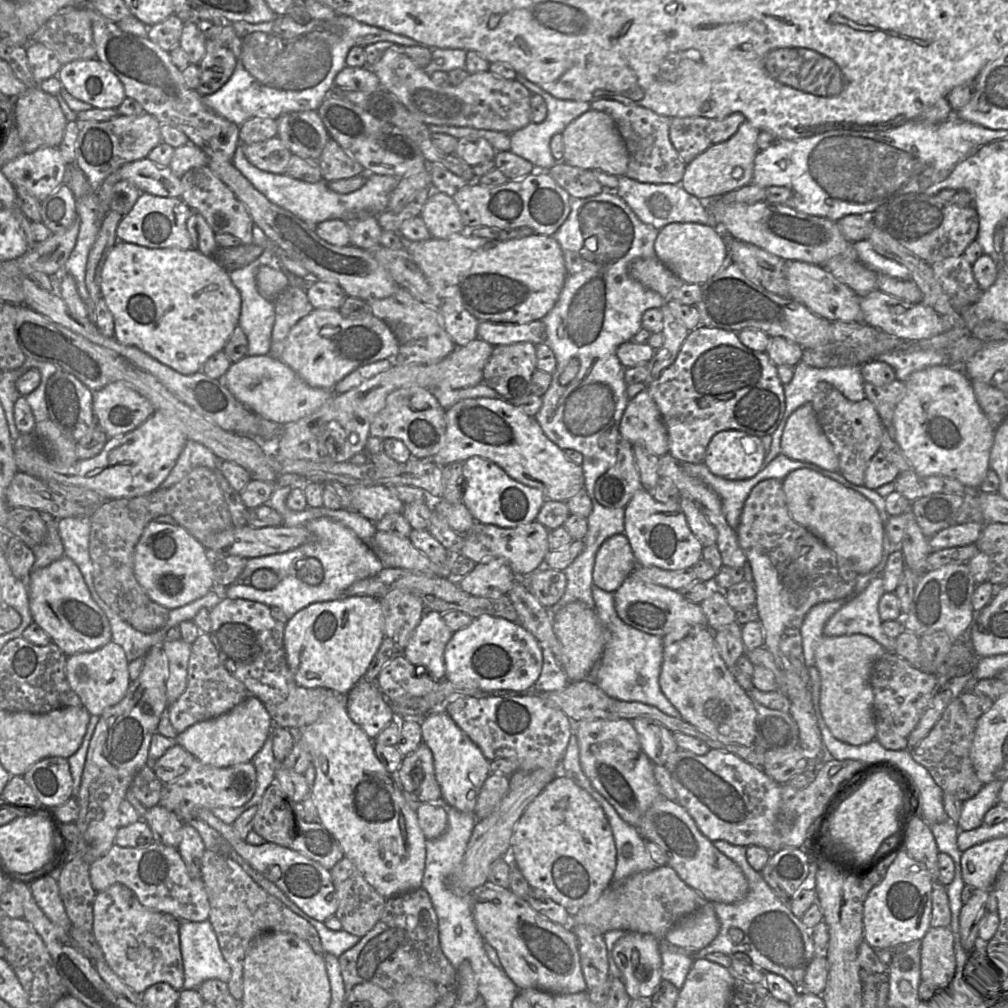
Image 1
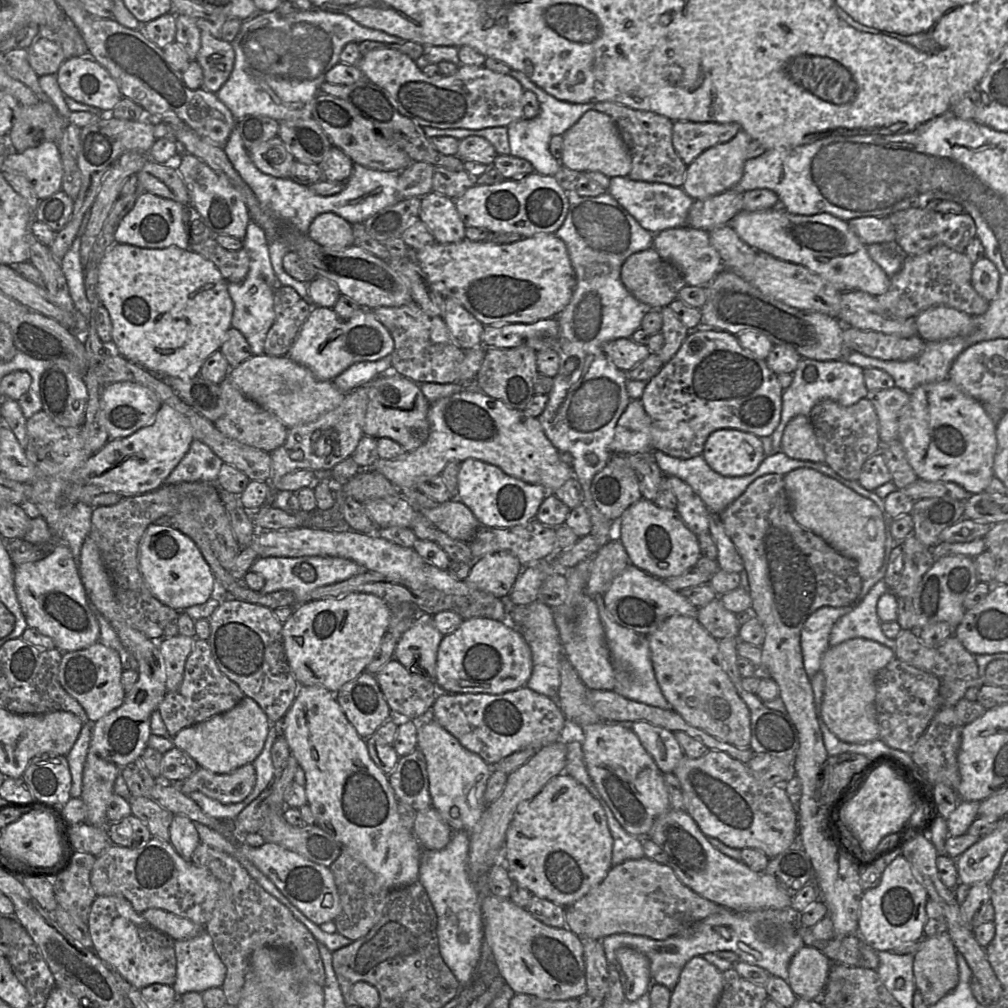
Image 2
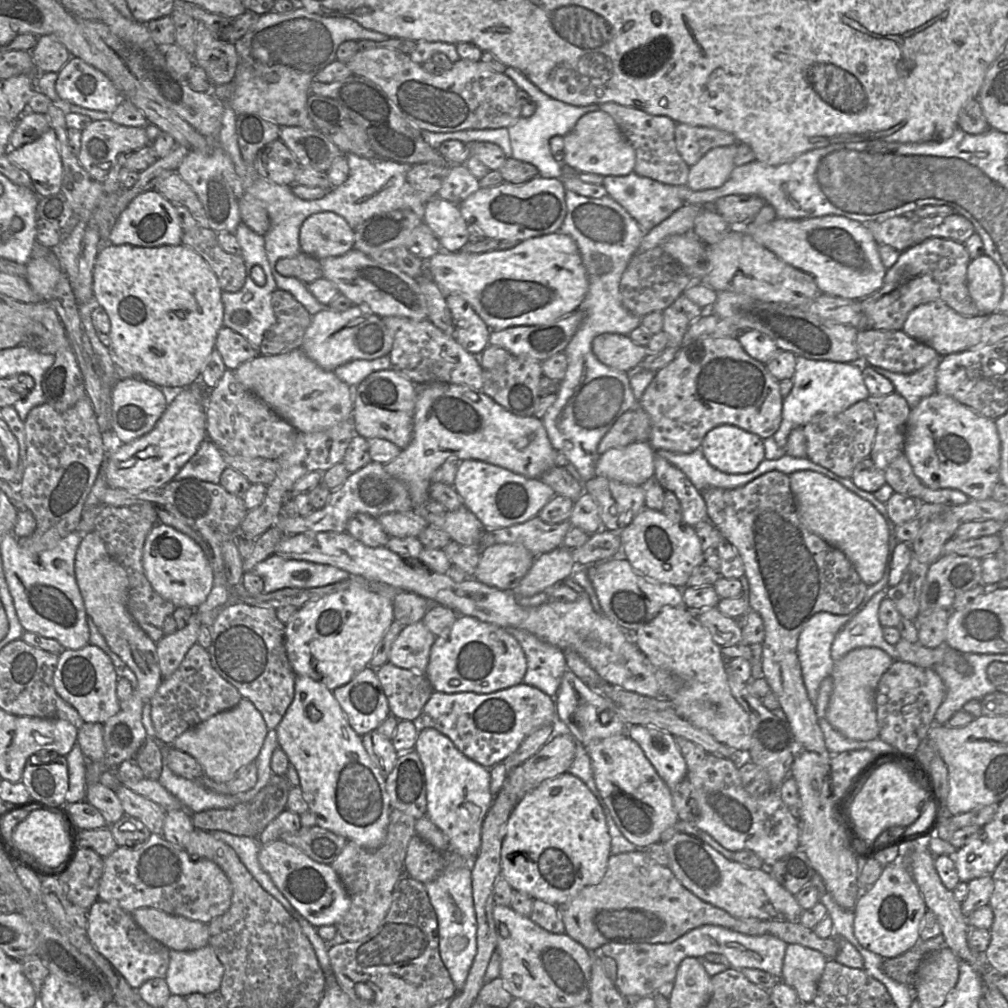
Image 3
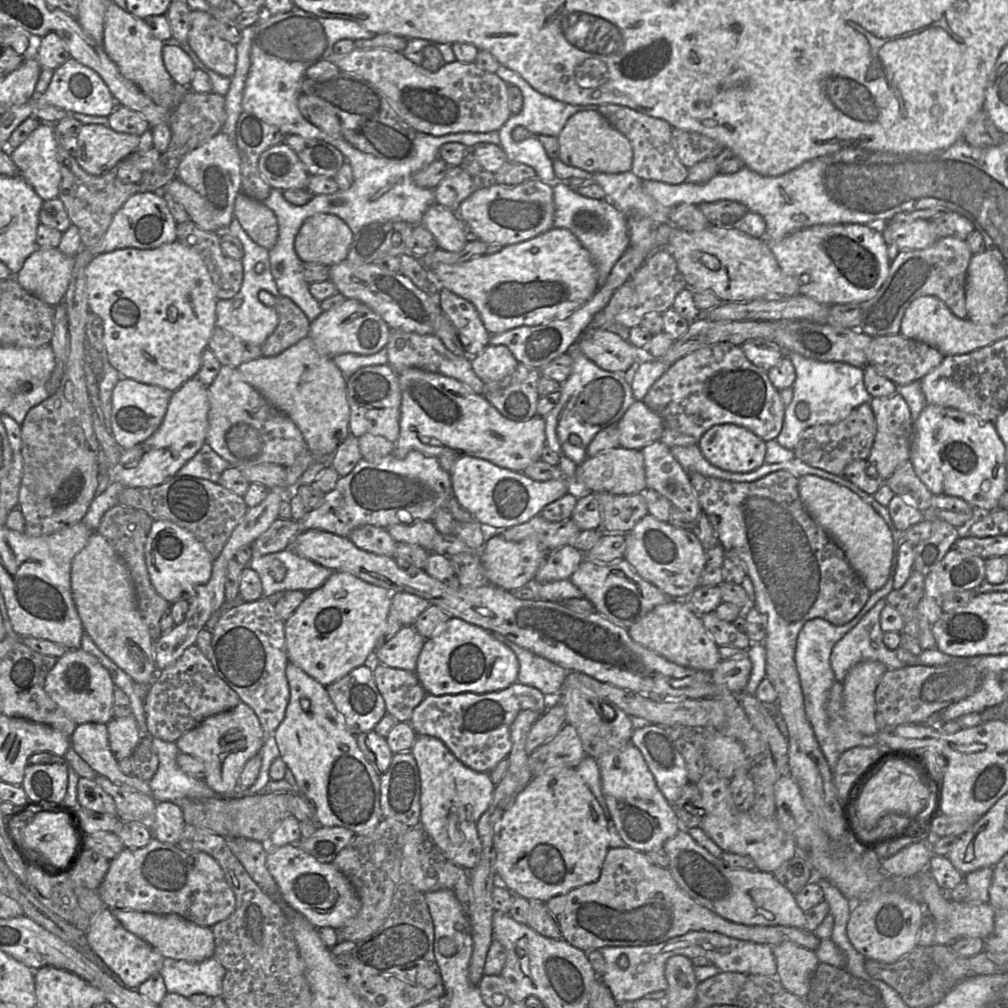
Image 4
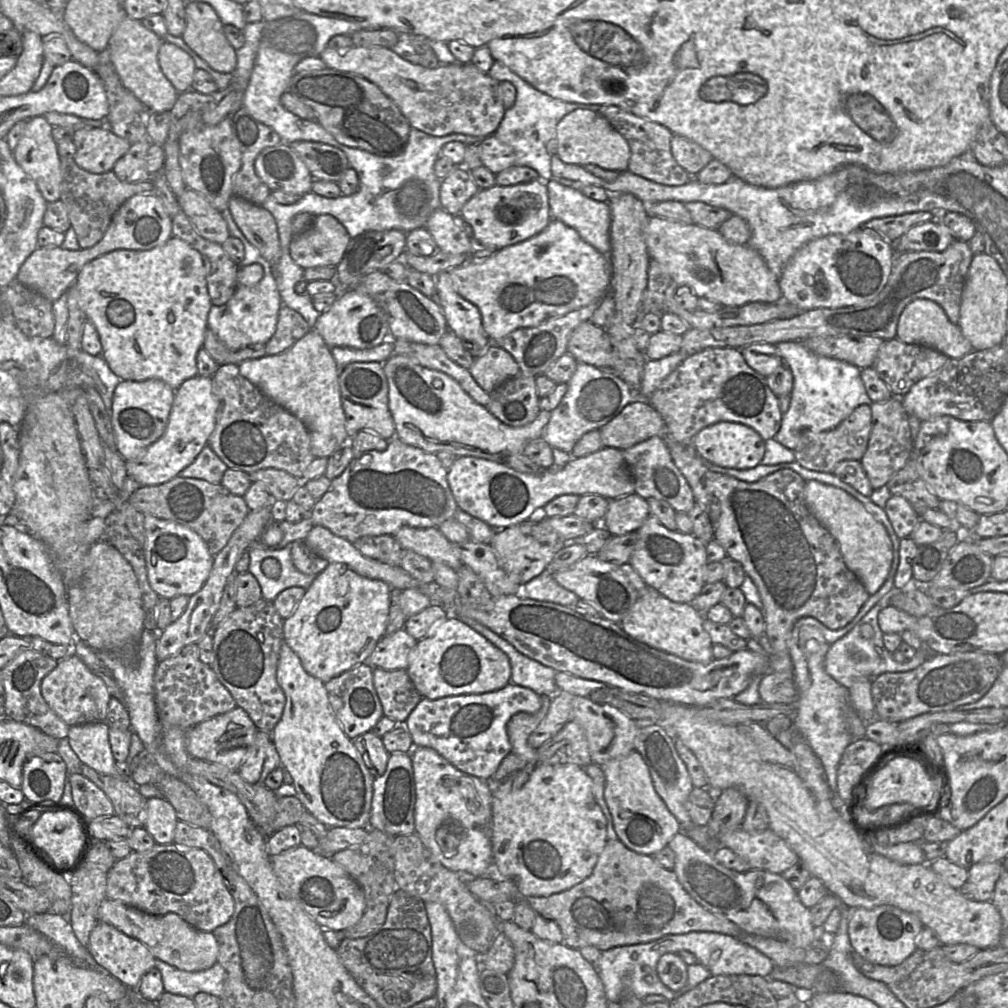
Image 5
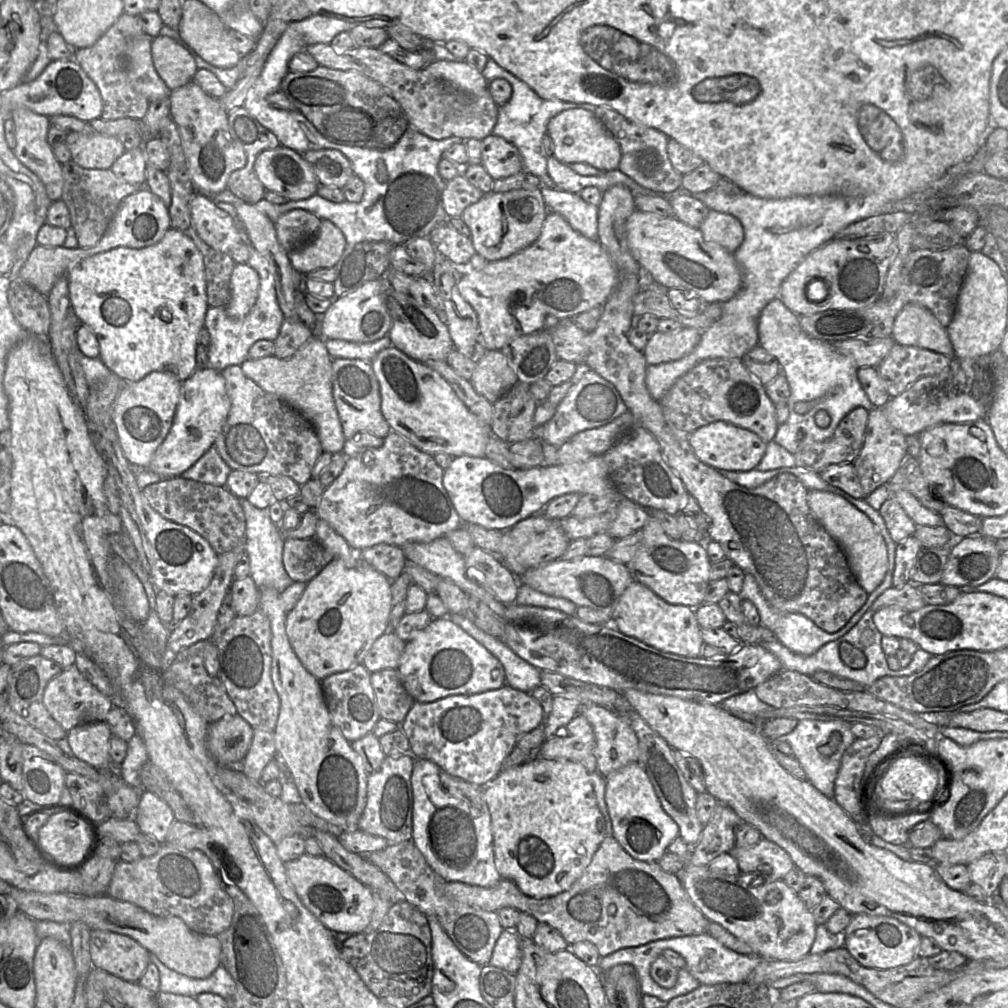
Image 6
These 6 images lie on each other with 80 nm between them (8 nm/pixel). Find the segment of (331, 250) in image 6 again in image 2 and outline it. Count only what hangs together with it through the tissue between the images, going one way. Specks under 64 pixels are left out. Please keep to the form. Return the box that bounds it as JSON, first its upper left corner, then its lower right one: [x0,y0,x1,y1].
[307,213,354,250]

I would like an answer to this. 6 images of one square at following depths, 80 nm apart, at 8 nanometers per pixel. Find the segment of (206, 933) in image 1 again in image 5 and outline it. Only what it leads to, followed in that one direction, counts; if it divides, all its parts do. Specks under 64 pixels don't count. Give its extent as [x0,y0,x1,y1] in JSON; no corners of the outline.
[155,958,227,998]

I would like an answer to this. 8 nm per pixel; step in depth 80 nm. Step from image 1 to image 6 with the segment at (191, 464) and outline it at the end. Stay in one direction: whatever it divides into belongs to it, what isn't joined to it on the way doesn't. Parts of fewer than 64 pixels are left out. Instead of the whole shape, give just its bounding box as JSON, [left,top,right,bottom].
[181,444,232,487]

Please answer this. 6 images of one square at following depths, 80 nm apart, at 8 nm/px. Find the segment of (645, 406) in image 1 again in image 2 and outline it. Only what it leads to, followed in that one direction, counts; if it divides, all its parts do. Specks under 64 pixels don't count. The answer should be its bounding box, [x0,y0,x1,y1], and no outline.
[609,400,651,454]

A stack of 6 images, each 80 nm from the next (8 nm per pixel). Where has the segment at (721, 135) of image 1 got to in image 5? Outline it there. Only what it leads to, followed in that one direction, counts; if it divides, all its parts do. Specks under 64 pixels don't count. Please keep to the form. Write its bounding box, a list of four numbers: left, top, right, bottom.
[670,135,713,176]

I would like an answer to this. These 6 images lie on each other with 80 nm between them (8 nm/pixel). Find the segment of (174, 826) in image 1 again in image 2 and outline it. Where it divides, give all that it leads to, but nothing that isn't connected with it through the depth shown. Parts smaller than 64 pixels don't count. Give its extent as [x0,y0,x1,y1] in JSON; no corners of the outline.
[127,796,174,842]

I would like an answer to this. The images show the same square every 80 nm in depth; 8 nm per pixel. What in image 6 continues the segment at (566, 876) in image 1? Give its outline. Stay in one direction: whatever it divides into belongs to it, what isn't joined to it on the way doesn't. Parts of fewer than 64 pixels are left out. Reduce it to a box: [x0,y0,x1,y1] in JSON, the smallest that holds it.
[483,757,606,897]

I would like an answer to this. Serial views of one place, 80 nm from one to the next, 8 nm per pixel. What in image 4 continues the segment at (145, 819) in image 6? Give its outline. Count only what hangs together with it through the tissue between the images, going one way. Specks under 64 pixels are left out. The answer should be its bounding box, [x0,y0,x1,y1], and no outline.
[151,802,186,845]

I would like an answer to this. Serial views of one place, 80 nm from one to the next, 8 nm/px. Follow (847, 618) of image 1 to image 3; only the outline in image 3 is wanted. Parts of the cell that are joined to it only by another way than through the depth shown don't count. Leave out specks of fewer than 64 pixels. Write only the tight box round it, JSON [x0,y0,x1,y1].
[831,588,900,662]

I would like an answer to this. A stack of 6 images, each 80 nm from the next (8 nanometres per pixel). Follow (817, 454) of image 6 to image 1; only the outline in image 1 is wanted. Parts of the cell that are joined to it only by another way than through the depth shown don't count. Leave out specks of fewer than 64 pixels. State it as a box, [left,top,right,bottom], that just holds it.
[812,381,883,485]

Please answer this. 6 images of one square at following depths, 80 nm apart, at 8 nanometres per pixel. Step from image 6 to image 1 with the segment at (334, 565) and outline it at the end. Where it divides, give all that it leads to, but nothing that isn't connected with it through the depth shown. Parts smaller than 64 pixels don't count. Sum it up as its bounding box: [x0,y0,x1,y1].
[284,596,384,694]

